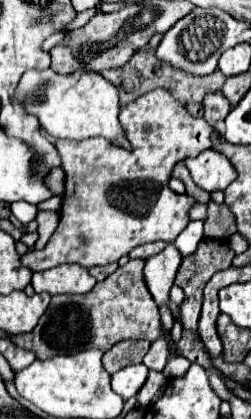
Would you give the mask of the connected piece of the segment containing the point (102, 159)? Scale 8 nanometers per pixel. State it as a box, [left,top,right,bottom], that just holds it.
[21,88,213,272]

